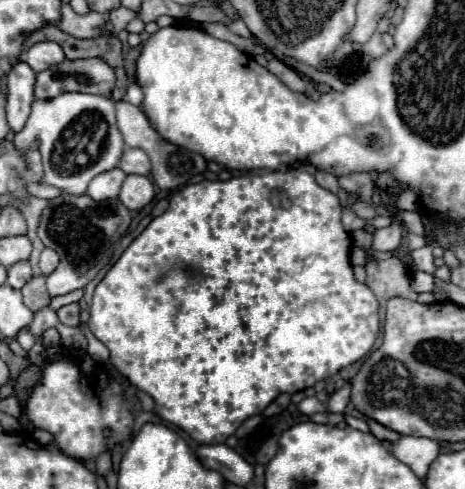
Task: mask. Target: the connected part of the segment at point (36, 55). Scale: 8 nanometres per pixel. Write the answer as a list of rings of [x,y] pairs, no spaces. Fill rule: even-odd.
[[[43,41],[43,43],[33,45],[23,55],[23,59],[31,65],[33,71],[39,73],[39,71],[45,71],[51,65],[57,65],[57,63],[65,61],[65,55],[63,55],[63,49],[59,47],[59,43],[55,43],[55,41]]]

